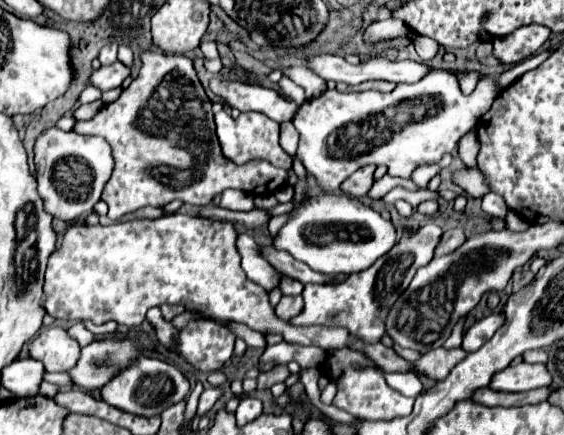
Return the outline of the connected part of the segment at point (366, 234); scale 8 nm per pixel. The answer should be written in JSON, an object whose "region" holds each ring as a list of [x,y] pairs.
{"region":[[[321,194],[311,196],[307,206],[299,206],[297,202],[295,208],[295,218],[279,230],[273,244],[321,274],[353,274],[365,270],[397,242],[393,224],[373,208],[363,206],[357,198],[345,194]]]}

